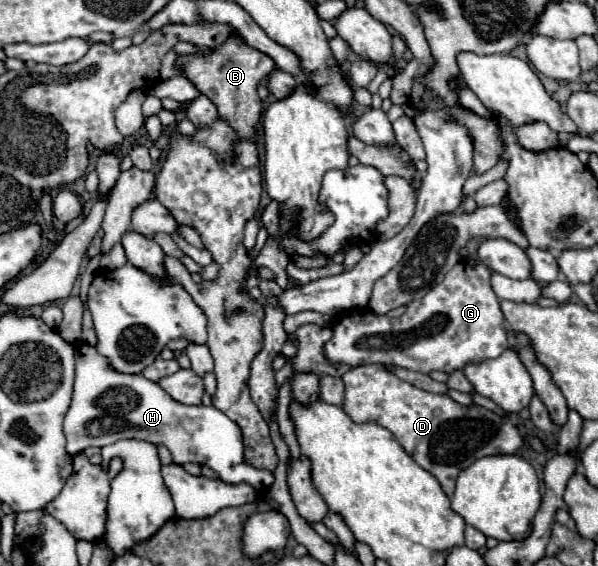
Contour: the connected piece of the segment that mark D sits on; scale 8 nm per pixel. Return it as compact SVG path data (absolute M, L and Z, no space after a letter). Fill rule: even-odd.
M367 364L351 368L343 374L345 384L345 404L347 416L357 422L375 422L387 428L405 452L427 472L431 472L445 494L451 496L455 490L457 474L471 466L477 458L491 454L515 454L523 444L523 436L509 416L497 416L481 406L461 406L449 396L431 394L413 384L399 380L383 364Z

